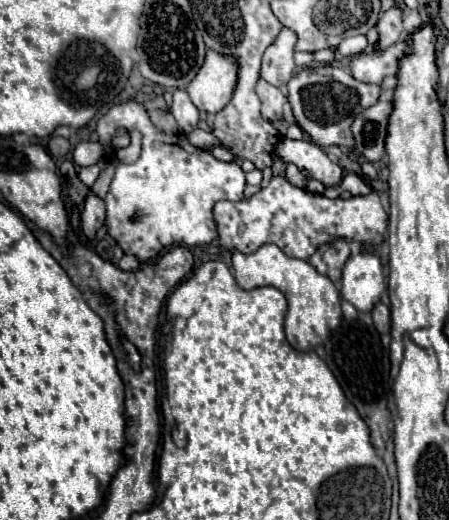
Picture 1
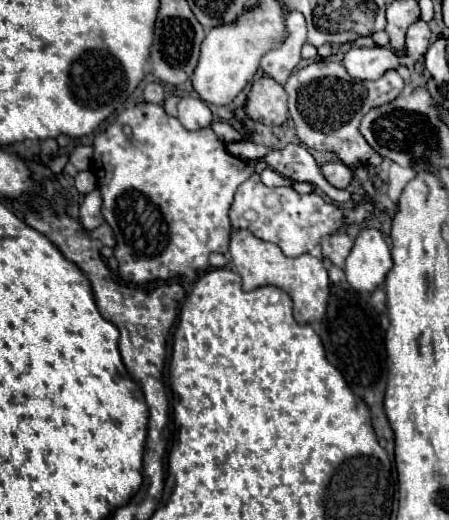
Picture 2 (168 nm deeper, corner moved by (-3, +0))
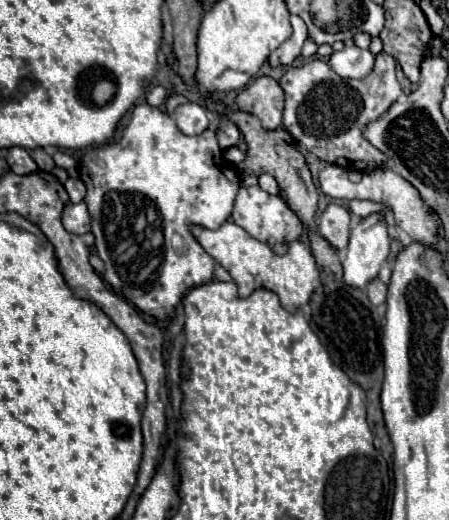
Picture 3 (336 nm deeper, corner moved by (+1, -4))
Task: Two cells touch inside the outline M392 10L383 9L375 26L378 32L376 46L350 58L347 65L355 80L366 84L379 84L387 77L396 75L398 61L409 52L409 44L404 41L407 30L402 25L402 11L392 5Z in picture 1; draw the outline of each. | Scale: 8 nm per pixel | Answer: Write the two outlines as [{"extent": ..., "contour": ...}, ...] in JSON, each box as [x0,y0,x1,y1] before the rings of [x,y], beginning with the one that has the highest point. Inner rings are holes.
[{"extent":[374,5,407,51],"contour":[[[394,5],[391,8],[392,10],[388,10],[388,12],[386,12],[387,8],[383,9],[375,26],[378,40],[374,48],[378,51],[384,51],[407,37],[407,30],[402,25],[402,11]]]},{"extent":[347,40,409,85],"contour":[[[404,40],[398,41],[394,46],[390,46],[384,51],[372,48],[350,58],[349,62],[352,62],[352,64],[347,65],[347,68],[351,71],[355,80],[366,84],[381,85],[385,78],[396,75],[398,61],[407,52],[409,52],[409,44]]]}]

